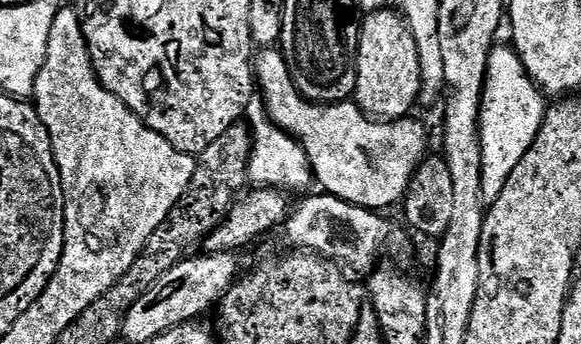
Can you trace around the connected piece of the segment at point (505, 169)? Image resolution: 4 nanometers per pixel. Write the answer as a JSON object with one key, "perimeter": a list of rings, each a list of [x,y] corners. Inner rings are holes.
{"perimeter":[[[494,47],[489,53],[489,65],[485,75],[485,89],[481,95],[481,156],[485,166],[481,169],[481,194],[486,201],[492,202],[503,194],[503,186],[507,186],[507,178],[511,178],[511,170],[519,166],[519,158],[531,150],[535,138],[539,134],[541,124],[545,121],[547,100],[540,88],[533,83],[525,66],[512,47]]]}

